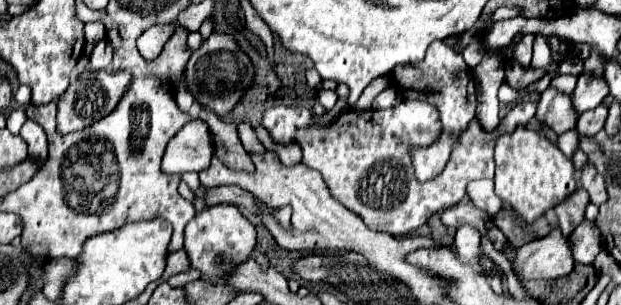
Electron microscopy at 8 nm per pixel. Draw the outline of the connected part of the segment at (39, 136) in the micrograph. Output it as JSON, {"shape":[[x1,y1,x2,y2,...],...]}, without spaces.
{"shape":[[27,120,19,134,29,146,29,156,37,158,41,162,39,164,39,168,41,168,45,164,45,160,47,160,47,136,45,136,45,130,35,120]]}

